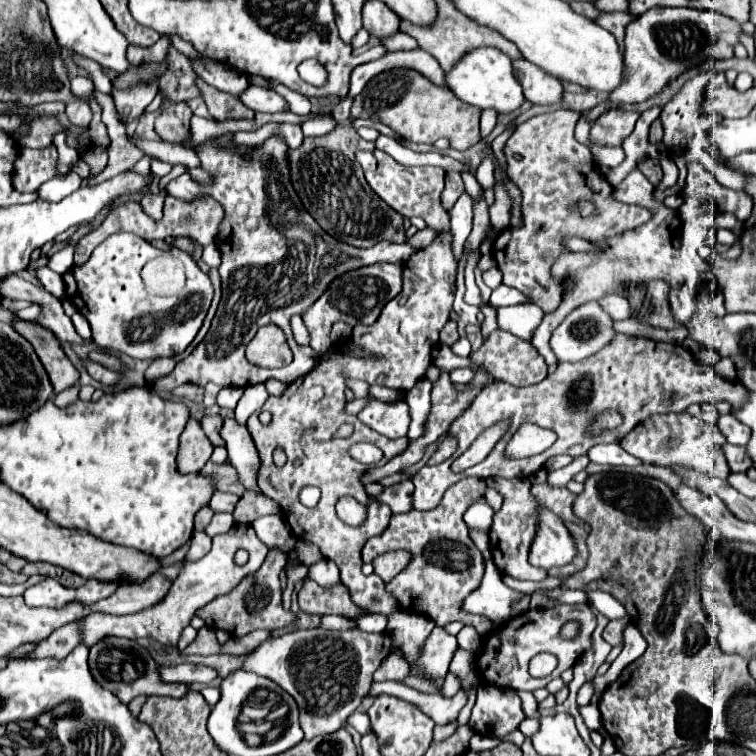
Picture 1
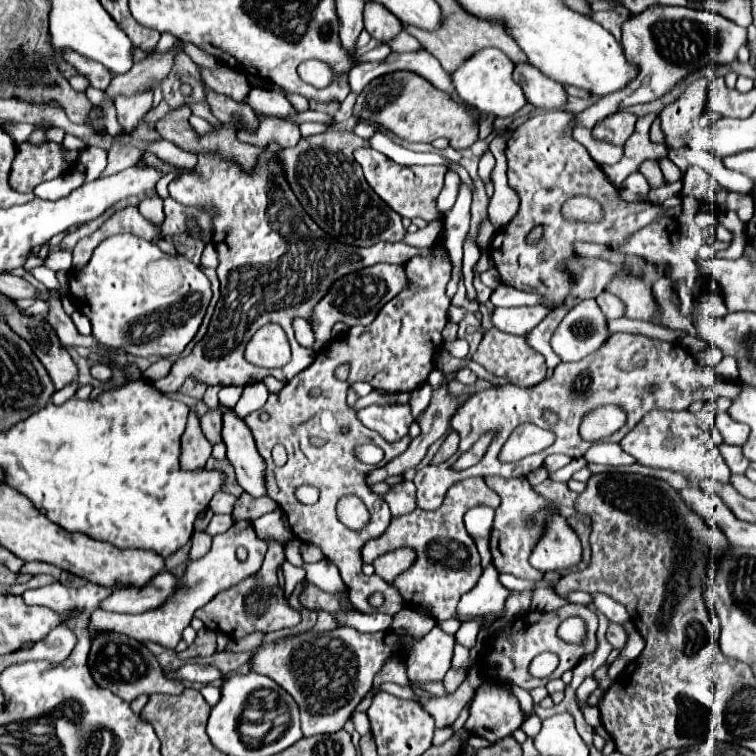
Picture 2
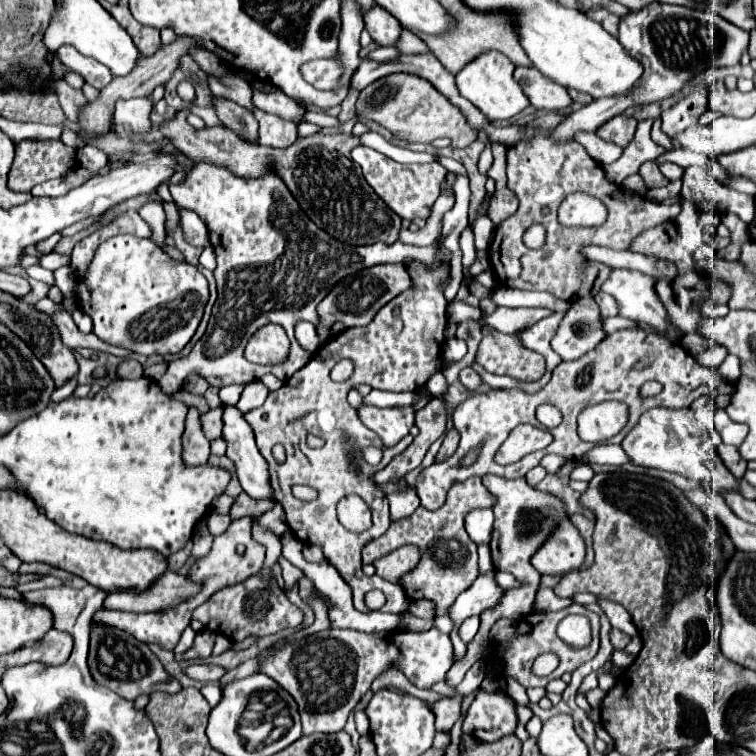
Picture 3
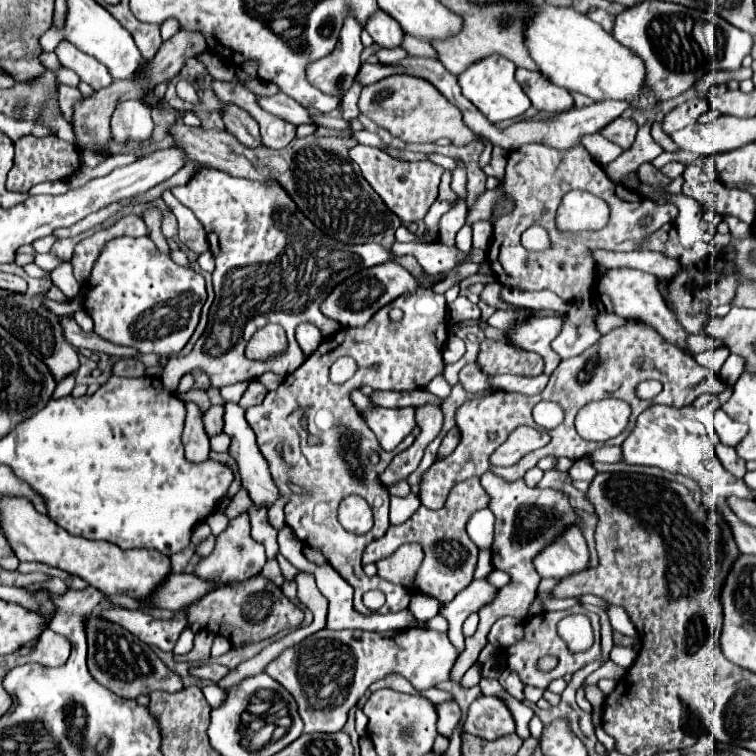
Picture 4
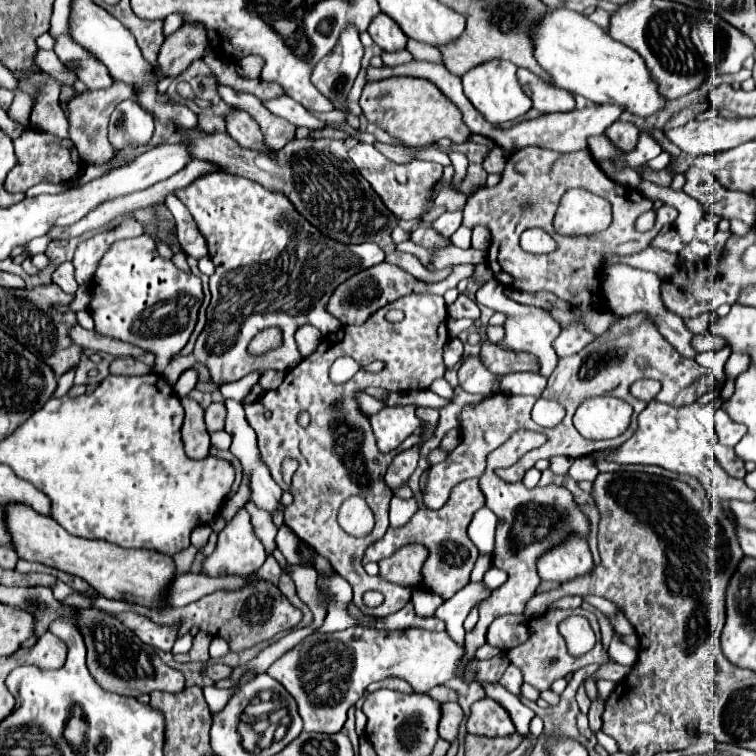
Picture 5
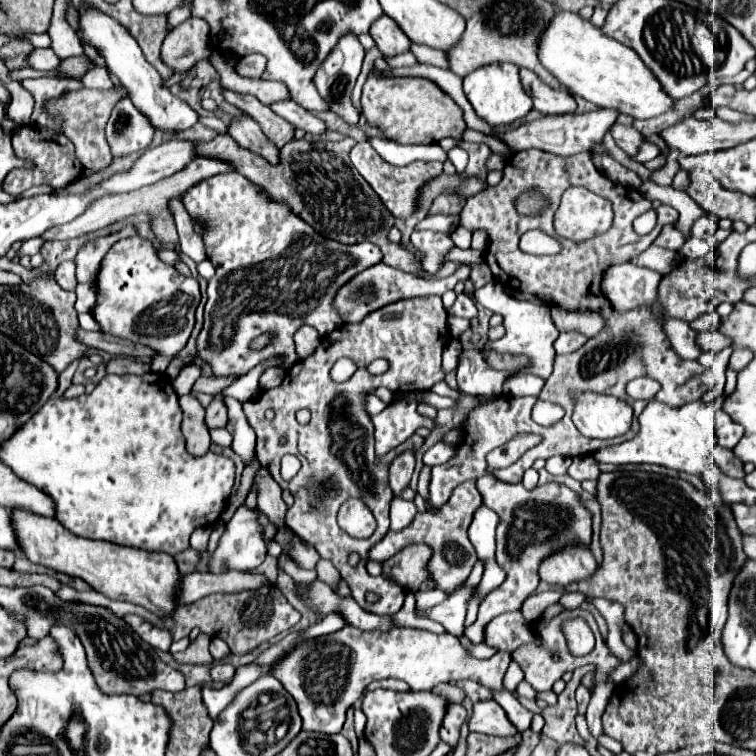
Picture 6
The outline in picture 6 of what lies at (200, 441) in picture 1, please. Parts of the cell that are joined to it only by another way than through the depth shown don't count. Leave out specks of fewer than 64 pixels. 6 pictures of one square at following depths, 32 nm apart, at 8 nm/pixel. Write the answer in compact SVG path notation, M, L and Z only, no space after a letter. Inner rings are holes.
M180 396L180 408L182 408L182 434L186 438L188 452L192 456L202 456L210 448L210 434L208 426L204 422L204 408L202 404L192 396Z

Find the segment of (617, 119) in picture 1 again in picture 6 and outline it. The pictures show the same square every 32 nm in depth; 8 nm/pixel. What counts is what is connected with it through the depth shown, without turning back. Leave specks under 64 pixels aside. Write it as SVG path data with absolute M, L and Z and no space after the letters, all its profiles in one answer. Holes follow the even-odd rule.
M620 124L612 126L612 138L630 158L634 158L638 154L642 140L644 140L642 134L638 130L634 130L632 126L620 126Z

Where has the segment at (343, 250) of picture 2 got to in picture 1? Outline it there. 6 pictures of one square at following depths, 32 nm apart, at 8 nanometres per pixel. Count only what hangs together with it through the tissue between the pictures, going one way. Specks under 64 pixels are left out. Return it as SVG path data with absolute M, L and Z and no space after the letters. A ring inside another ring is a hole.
M270 140L270 144L258 146L250 160L244 160L232 150L200 148L200 166L212 174L212 184L200 184L190 174L182 174L166 186L168 194L182 202L214 198L224 208L218 234L230 236L218 246L222 256L218 268L222 278L222 300L210 330L190 356L176 362L176 368L168 376L150 382L154 388L172 392L184 382L200 386L206 386L208 382L218 386L250 386L266 382L268 378L286 384L296 380L296 376L308 372L318 358L310 346L300 346L294 340L290 318L294 314L304 314L340 274L378 262L404 264L418 252L408 242L378 242L370 248L354 248L328 236L304 210L288 180L286 150L288 146L280 144L280 140ZM264 324L276 324L284 330L294 354L294 360L286 368L266 370L246 362L246 344Z

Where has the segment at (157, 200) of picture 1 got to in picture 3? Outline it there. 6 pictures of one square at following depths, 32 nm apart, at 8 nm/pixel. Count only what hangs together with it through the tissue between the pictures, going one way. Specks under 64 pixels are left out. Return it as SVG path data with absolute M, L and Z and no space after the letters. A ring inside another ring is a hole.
M148 200L148 202L142 206L140 216L142 216L144 222L150 226L150 230L152 230L152 240L154 240L154 242L166 240L166 232L164 232L166 214L164 214L164 208L162 208L160 202Z

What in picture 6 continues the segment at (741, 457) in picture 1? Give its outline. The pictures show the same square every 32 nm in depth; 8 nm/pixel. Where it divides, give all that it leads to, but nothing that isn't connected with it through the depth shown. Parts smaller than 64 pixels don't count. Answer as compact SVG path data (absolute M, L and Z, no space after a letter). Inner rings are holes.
M716 448L714 452L714 462L720 466L720 470L730 476L730 478L744 478L744 470L742 470L742 462L736 460L732 450L726 448Z

